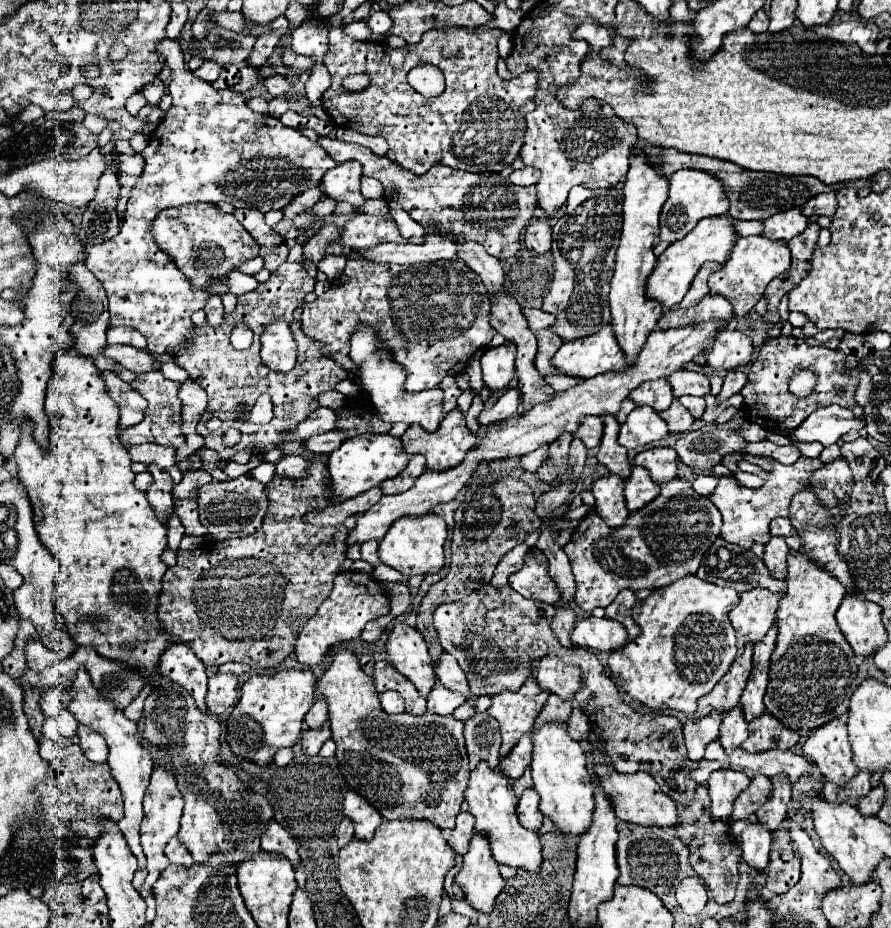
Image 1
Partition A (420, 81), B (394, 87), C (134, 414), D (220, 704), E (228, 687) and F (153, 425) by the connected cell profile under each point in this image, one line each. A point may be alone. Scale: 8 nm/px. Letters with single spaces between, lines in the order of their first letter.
A
B
C
D E
F

